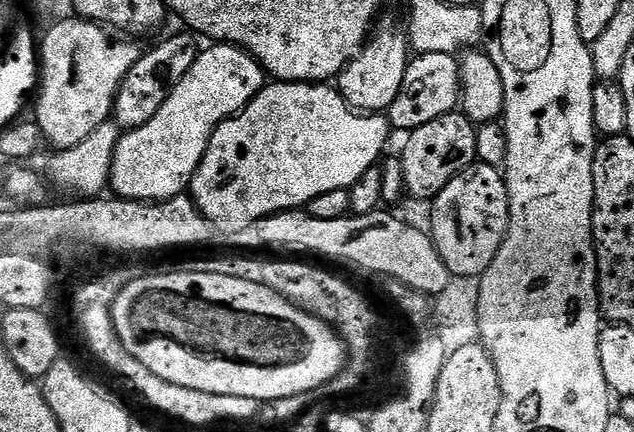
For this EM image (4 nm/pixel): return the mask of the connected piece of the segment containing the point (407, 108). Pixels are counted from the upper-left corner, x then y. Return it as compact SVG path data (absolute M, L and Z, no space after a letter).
M441 52L415 54L408 61L405 80L401 80L401 92L397 92L397 100L393 100L385 113L396 131L410 132L421 128L421 124L429 124L429 120L437 120L437 116L452 113L460 102L459 58Z

